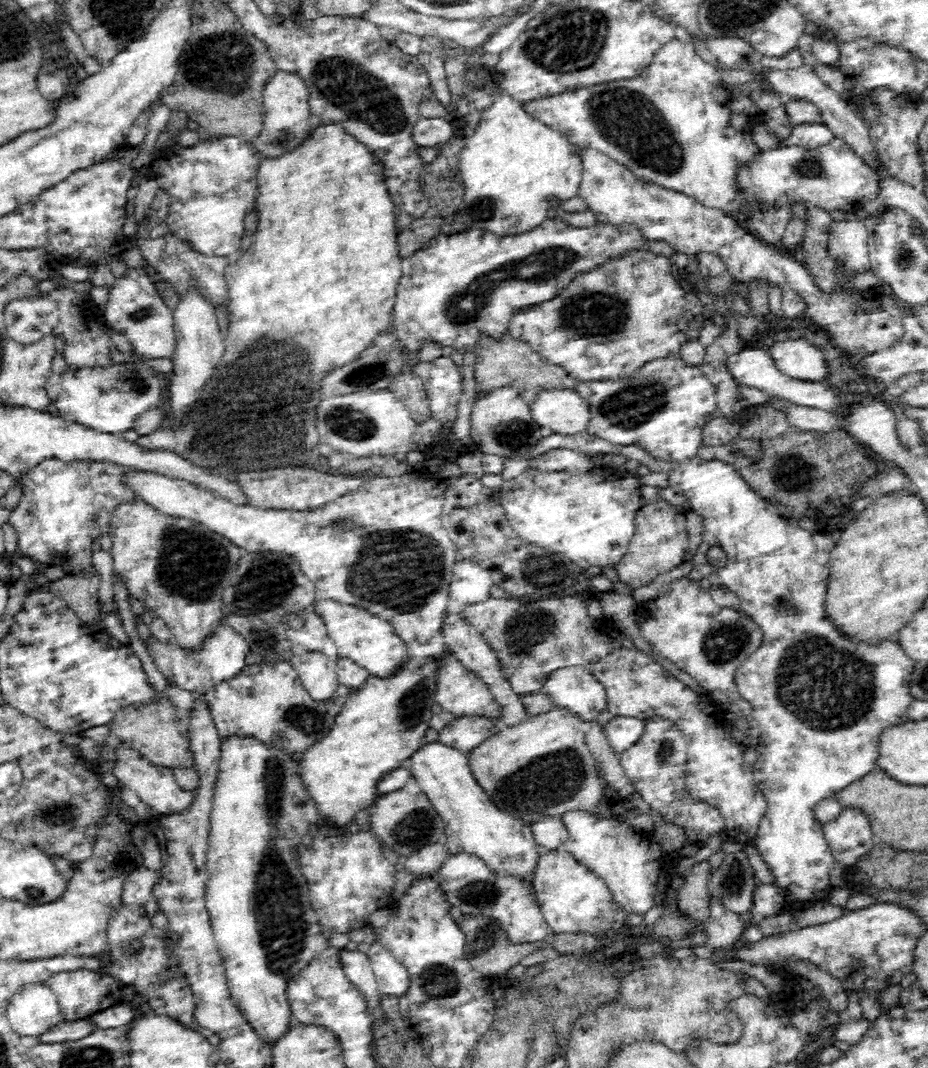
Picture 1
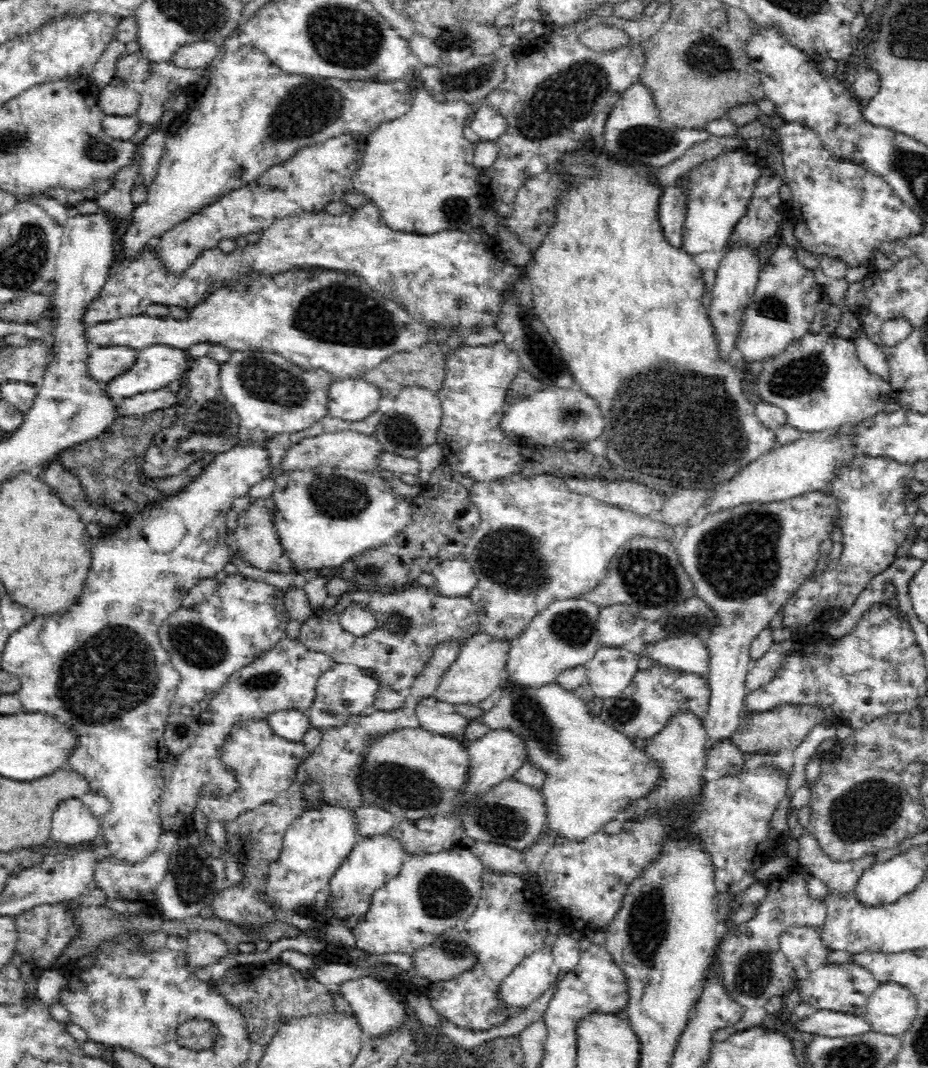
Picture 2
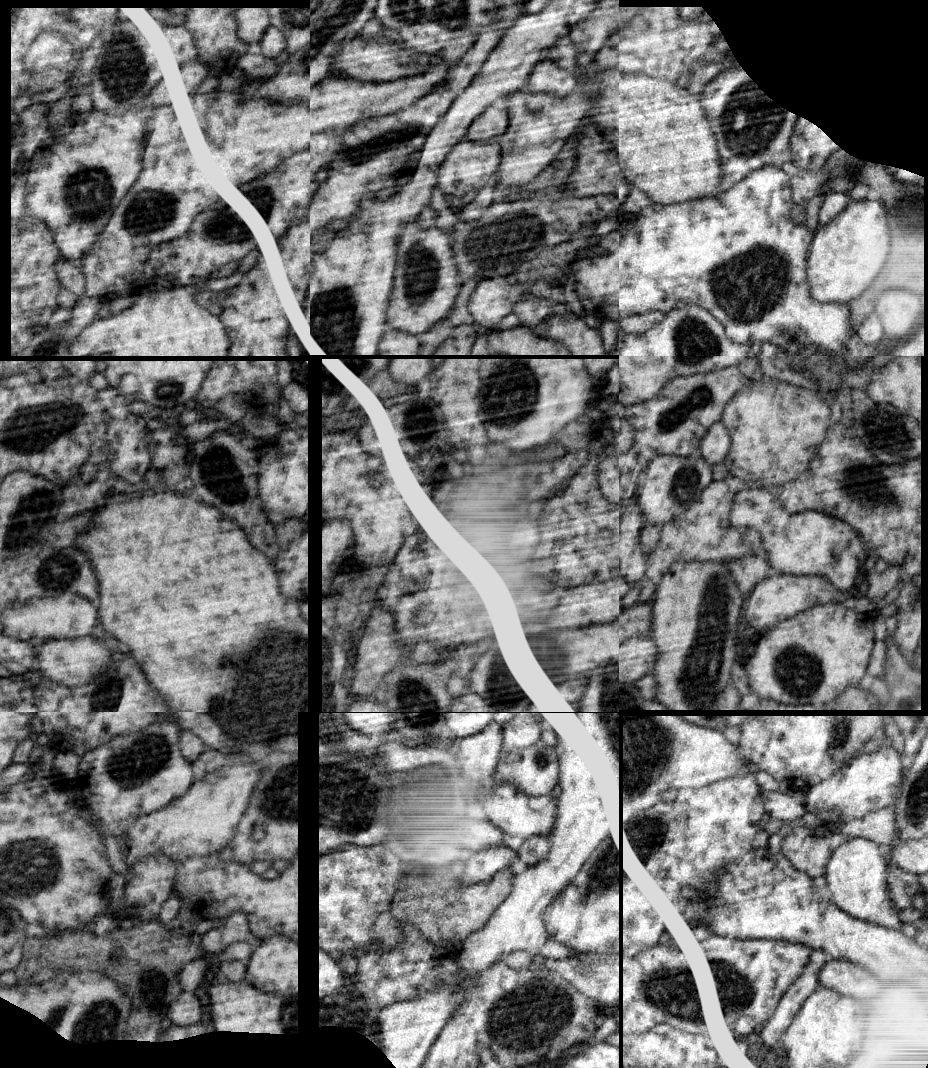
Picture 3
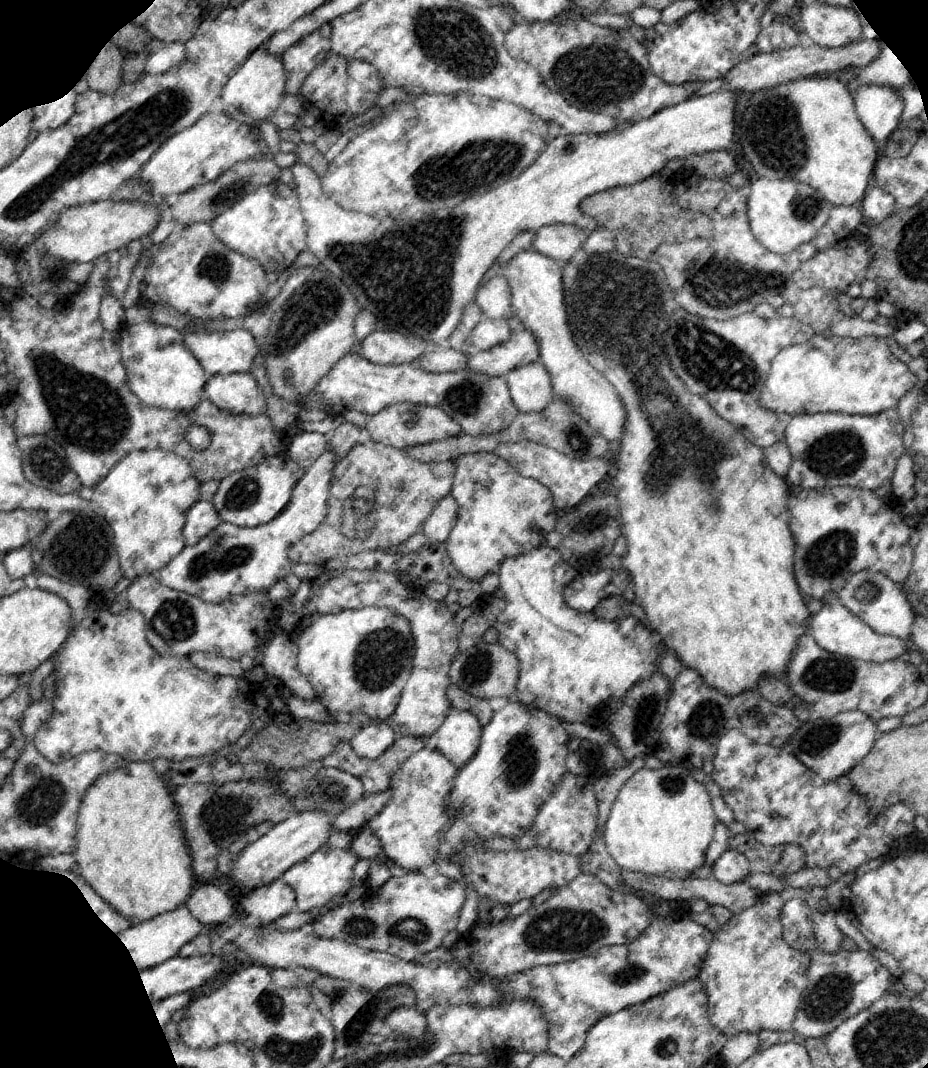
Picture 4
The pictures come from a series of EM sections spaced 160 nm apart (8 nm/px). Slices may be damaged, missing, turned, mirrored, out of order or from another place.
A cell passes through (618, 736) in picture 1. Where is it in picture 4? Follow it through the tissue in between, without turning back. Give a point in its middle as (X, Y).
(201, 519)

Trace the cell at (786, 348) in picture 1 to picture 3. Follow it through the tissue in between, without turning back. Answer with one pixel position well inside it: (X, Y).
(493, 124)

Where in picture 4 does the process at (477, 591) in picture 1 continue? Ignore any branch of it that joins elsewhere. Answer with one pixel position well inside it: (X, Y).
(435, 530)

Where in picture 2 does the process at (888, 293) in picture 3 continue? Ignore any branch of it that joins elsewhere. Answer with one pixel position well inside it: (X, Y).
(72, 824)

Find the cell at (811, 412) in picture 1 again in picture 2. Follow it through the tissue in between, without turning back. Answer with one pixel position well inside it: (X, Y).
(141, 404)

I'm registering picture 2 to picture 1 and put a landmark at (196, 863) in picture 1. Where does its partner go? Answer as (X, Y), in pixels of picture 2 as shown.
(731, 863)

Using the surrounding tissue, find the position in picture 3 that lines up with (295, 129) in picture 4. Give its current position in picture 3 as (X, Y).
(795, 834)

